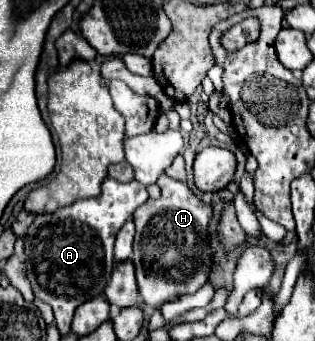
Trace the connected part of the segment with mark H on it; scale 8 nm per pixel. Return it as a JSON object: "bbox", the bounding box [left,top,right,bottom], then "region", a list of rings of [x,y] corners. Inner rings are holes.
{"bbox":[132,174,212,308],"region":[[[162,174],[156,184],[162,190],[160,198],[146,200],[134,212],[136,238],[132,256],[140,294],[144,302],[154,308],[178,296],[194,294],[206,284],[212,266],[208,248],[208,220],[212,216],[212,208],[194,196],[186,182]]]}

